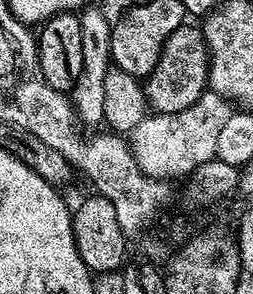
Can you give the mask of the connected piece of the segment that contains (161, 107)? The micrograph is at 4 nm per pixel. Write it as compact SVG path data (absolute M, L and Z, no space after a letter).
M182 23L178 29L168 35L163 44L159 61L149 76L145 77L144 87L146 103L155 113L172 114L180 110L188 110L192 102L196 102L207 91L210 78L210 51L201 27Z

